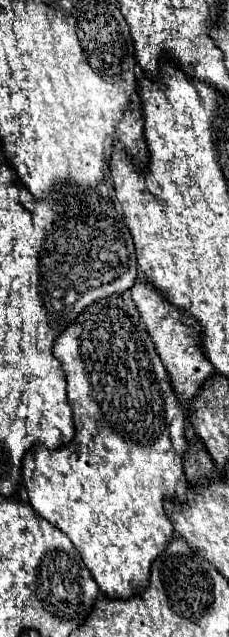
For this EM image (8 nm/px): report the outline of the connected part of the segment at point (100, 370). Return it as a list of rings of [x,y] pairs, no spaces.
[[[130,291],[120,293],[120,295],[110,295],[106,299],[100,299],[100,301],[94,301],[92,305],[88,305],[76,317],[76,321],[56,337],[56,341],[52,345],[52,353],[60,361],[64,375],[66,375],[66,399],[68,399],[68,405],[72,407],[72,415],[74,415],[74,439],[60,449],[48,449],[48,447],[36,443],[30,451],[26,451],[26,457],[22,459],[22,481],[28,491],[30,505],[34,507],[34,511],[40,517],[44,517],[48,523],[52,523],[54,527],[58,527],[60,531],[64,531],[70,537],[70,541],[82,555],[86,567],[96,577],[96,583],[106,597],[110,597],[110,599],[138,597],[146,589],[152,561],[158,557],[158,551],[166,543],[172,541],[172,535],[174,535],[172,523],[170,523],[168,515],[164,513],[164,497],[186,501],[186,495],[188,495],[188,481],[186,481],[186,475],[182,469],[182,455],[186,451],[186,435],[184,435],[186,411],[180,407],[180,403],[174,395],[174,389],[170,385],[170,375],[160,361],[160,355],[158,355],[158,351],[152,343],[152,337],[146,331],[146,325],[130,297]]]

